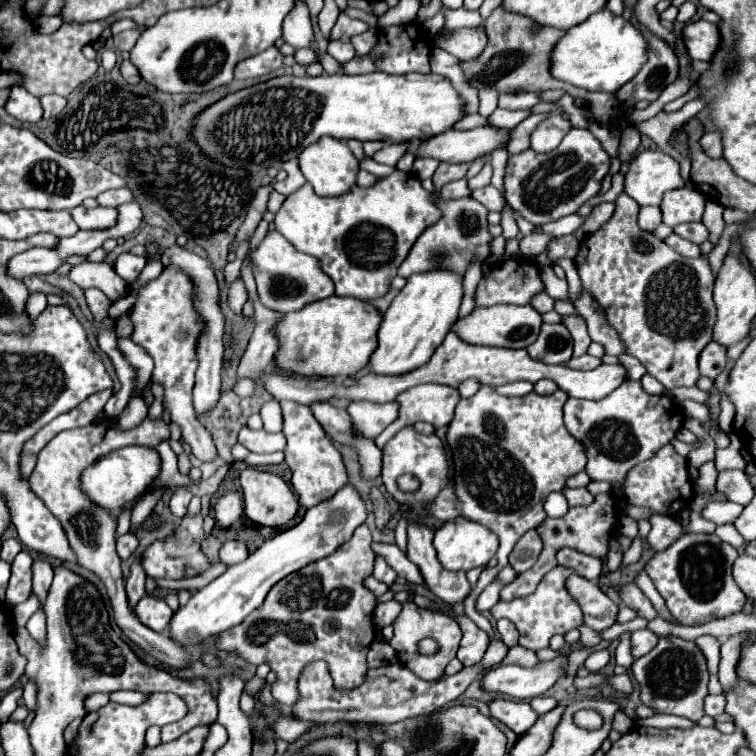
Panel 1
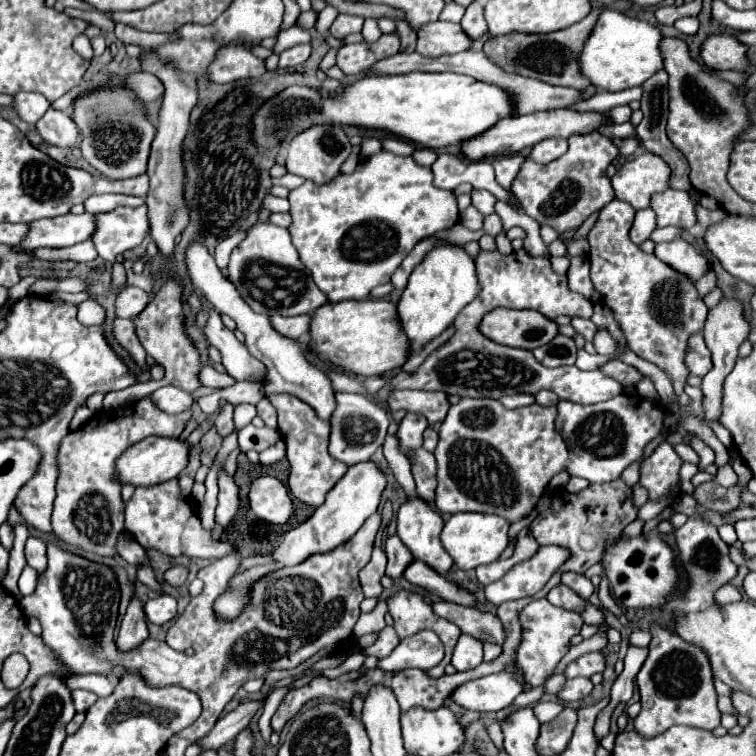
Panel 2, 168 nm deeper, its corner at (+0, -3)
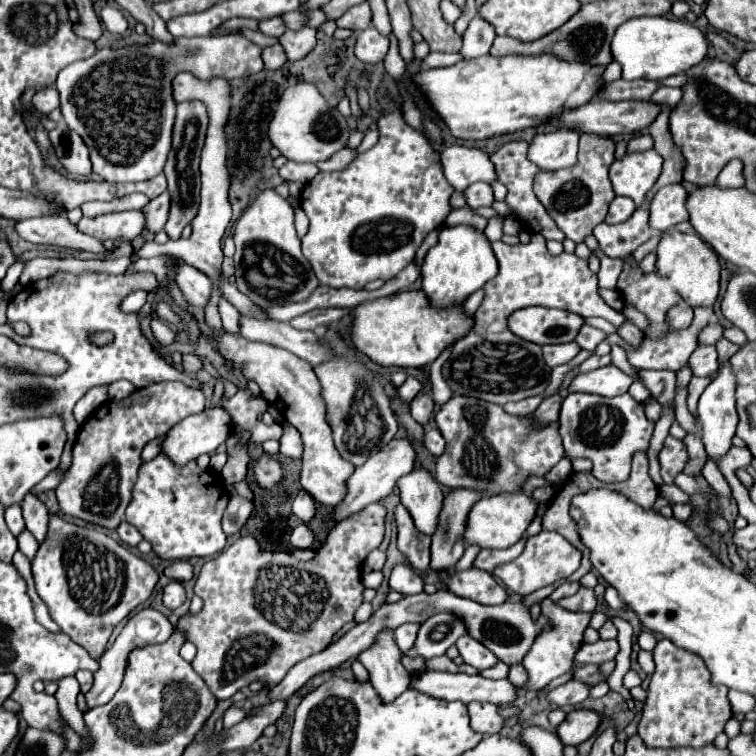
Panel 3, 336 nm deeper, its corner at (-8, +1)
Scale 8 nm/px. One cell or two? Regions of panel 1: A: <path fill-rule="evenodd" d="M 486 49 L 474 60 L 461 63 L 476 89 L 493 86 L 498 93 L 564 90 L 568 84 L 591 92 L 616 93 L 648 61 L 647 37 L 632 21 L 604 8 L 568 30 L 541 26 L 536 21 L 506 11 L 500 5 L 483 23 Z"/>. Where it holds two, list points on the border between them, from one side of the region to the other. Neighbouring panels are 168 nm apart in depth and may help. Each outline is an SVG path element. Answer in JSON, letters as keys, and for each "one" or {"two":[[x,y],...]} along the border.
{"A":{"two":[[565,30],[564,35],[551,50],[550,72],[557,79],[569,83]]}}

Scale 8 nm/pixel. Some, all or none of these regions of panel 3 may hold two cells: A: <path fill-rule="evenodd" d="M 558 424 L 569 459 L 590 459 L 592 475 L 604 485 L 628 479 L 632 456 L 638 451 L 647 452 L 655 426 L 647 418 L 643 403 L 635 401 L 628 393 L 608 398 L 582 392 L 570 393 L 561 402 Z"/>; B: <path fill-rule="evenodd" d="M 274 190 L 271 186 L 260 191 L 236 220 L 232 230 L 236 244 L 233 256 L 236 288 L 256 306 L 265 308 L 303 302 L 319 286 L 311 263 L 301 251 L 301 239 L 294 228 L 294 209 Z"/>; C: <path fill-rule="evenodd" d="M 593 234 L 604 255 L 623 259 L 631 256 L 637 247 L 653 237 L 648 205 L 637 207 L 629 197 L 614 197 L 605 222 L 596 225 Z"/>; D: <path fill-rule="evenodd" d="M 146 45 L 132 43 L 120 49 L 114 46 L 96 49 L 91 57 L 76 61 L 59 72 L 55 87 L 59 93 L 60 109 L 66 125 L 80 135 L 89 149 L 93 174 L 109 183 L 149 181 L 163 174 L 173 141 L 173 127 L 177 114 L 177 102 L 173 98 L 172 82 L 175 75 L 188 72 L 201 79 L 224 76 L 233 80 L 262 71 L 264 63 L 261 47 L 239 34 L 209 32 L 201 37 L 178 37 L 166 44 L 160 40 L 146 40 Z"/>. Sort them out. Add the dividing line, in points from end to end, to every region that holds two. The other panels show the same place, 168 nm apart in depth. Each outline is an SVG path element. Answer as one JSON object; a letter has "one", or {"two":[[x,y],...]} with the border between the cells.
{"A":"one","B":"one","C":{"two":[[637,207],[626,220],[616,223],[605,222]]},"D":"one"}

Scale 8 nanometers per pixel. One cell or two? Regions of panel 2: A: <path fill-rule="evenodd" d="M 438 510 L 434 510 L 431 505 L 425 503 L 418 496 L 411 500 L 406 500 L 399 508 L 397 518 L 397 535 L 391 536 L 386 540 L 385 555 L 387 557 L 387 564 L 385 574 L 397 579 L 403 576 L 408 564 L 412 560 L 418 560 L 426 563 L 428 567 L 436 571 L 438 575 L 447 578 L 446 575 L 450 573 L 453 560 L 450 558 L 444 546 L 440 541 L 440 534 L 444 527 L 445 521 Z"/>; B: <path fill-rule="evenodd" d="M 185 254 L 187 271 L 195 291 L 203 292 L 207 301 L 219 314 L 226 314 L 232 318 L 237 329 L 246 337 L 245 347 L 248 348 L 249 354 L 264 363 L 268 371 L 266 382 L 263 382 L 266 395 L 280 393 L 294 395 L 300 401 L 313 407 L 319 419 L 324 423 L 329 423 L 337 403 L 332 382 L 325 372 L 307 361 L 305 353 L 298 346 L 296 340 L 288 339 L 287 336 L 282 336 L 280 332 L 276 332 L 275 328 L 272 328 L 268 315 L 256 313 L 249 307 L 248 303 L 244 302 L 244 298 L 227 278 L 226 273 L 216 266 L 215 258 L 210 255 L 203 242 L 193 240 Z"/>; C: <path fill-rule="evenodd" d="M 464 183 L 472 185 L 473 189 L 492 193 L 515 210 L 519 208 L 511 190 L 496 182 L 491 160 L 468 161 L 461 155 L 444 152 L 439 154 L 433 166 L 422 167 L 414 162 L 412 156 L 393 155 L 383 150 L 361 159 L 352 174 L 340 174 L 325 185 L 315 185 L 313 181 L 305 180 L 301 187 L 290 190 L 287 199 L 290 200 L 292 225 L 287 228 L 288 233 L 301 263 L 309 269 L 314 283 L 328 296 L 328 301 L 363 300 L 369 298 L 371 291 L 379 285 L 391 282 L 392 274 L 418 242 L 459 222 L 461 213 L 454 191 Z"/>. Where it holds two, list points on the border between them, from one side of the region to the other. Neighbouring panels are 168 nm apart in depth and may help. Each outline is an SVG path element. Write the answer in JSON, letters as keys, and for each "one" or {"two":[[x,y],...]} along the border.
{"A":{"two":[[396,536],[409,551],[413,559]]},"B":"one","C":{"two":[[431,167],[432,183],[436,187],[453,191]]}}

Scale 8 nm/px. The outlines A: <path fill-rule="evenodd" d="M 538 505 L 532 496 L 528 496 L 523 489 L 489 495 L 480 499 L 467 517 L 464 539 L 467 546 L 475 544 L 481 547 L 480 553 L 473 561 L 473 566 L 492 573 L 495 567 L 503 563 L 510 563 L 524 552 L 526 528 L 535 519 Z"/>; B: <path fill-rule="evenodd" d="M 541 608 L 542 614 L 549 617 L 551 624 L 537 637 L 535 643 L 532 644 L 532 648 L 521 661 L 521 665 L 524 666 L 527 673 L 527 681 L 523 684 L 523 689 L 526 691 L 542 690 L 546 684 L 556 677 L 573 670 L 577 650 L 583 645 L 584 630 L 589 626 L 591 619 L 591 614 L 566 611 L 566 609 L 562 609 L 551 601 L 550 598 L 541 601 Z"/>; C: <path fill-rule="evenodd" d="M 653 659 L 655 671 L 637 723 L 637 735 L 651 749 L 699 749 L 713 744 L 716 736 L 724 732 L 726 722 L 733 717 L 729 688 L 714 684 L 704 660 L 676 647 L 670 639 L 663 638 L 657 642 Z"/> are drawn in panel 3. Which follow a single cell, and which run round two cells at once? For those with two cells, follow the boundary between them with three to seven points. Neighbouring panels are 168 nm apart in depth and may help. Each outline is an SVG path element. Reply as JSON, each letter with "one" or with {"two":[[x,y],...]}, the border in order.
{"A":{"two":[[524,538],[520,538],[505,548],[481,549]]},"B":"one","C":"one"}

